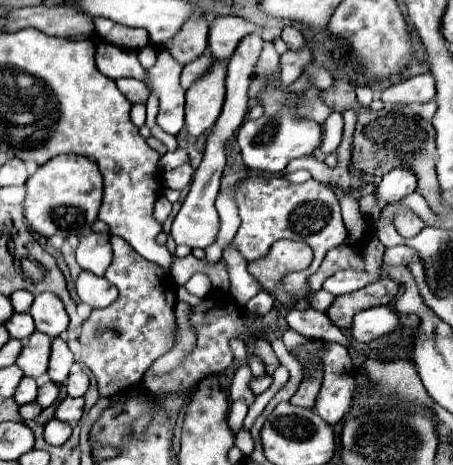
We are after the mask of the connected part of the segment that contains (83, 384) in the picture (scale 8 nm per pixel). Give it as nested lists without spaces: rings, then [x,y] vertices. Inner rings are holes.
[[[76,362],[70,369],[70,376],[66,380],[66,388],[68,388],[68,396],[84,396],[86,390],[88,390],[88,376]]]

